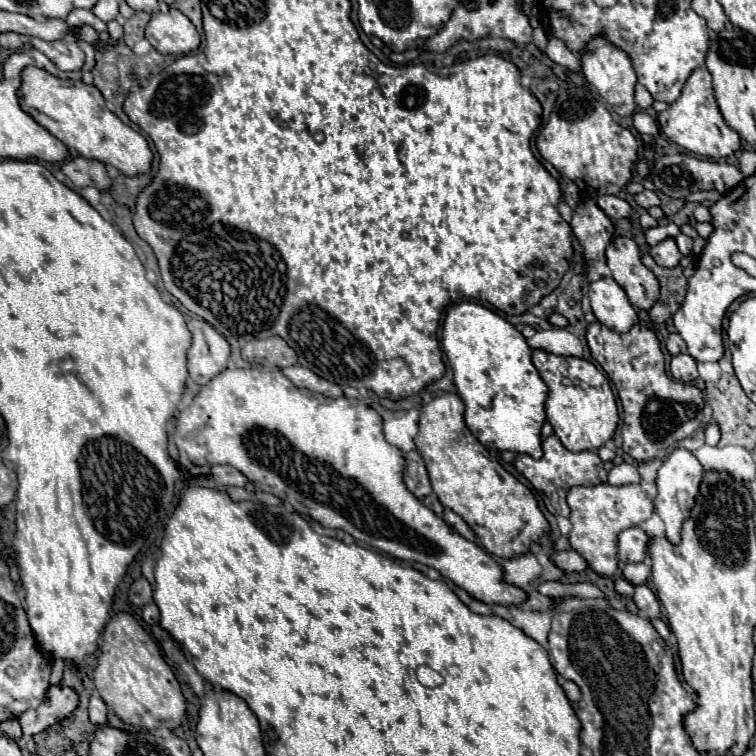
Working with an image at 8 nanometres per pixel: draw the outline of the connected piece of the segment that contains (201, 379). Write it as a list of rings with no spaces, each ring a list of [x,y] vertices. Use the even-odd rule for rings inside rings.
[[[190,318],[188,330],[192,332],[192,346],[188,350],[188,374],[190,380],[202,386],[226,368],[230,346],[226,338],[202,318]]]

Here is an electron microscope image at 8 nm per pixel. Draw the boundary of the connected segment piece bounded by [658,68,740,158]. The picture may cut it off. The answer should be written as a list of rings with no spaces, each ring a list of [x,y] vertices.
[[[696,68],[690,74],[680,98],[658,114],[658,124],[668,140],[698,156],[724,158],[740,148],[740,134],[736,134],[736,130],[728,130],[728,126],[724,126],[724,118],[720,118],[720,110],[716,110],[716,98],[712,98],[712,76],[708,74],[708,68]]]

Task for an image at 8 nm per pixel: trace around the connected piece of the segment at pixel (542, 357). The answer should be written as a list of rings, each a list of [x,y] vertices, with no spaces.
[[[534,350],[532,362],[550,388],[550,396],[546,400],[546,416],[560,442],[572,452],[598,450],[604,446],[614,436],[620,420],[608,378],[592,362],[582,358],[564,358],[544,350]]]

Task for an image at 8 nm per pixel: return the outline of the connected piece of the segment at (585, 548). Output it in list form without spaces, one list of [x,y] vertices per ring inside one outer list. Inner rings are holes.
[[[640,484],[574,486],[568,492],[568,506],[572,510],[572,530],[568,534],[572,548],[584,556],[594,572],[604,576],[612,576],[618,570],[618,534],[626,528],[646,522],[654,514],[654,502],[648,498]]]

